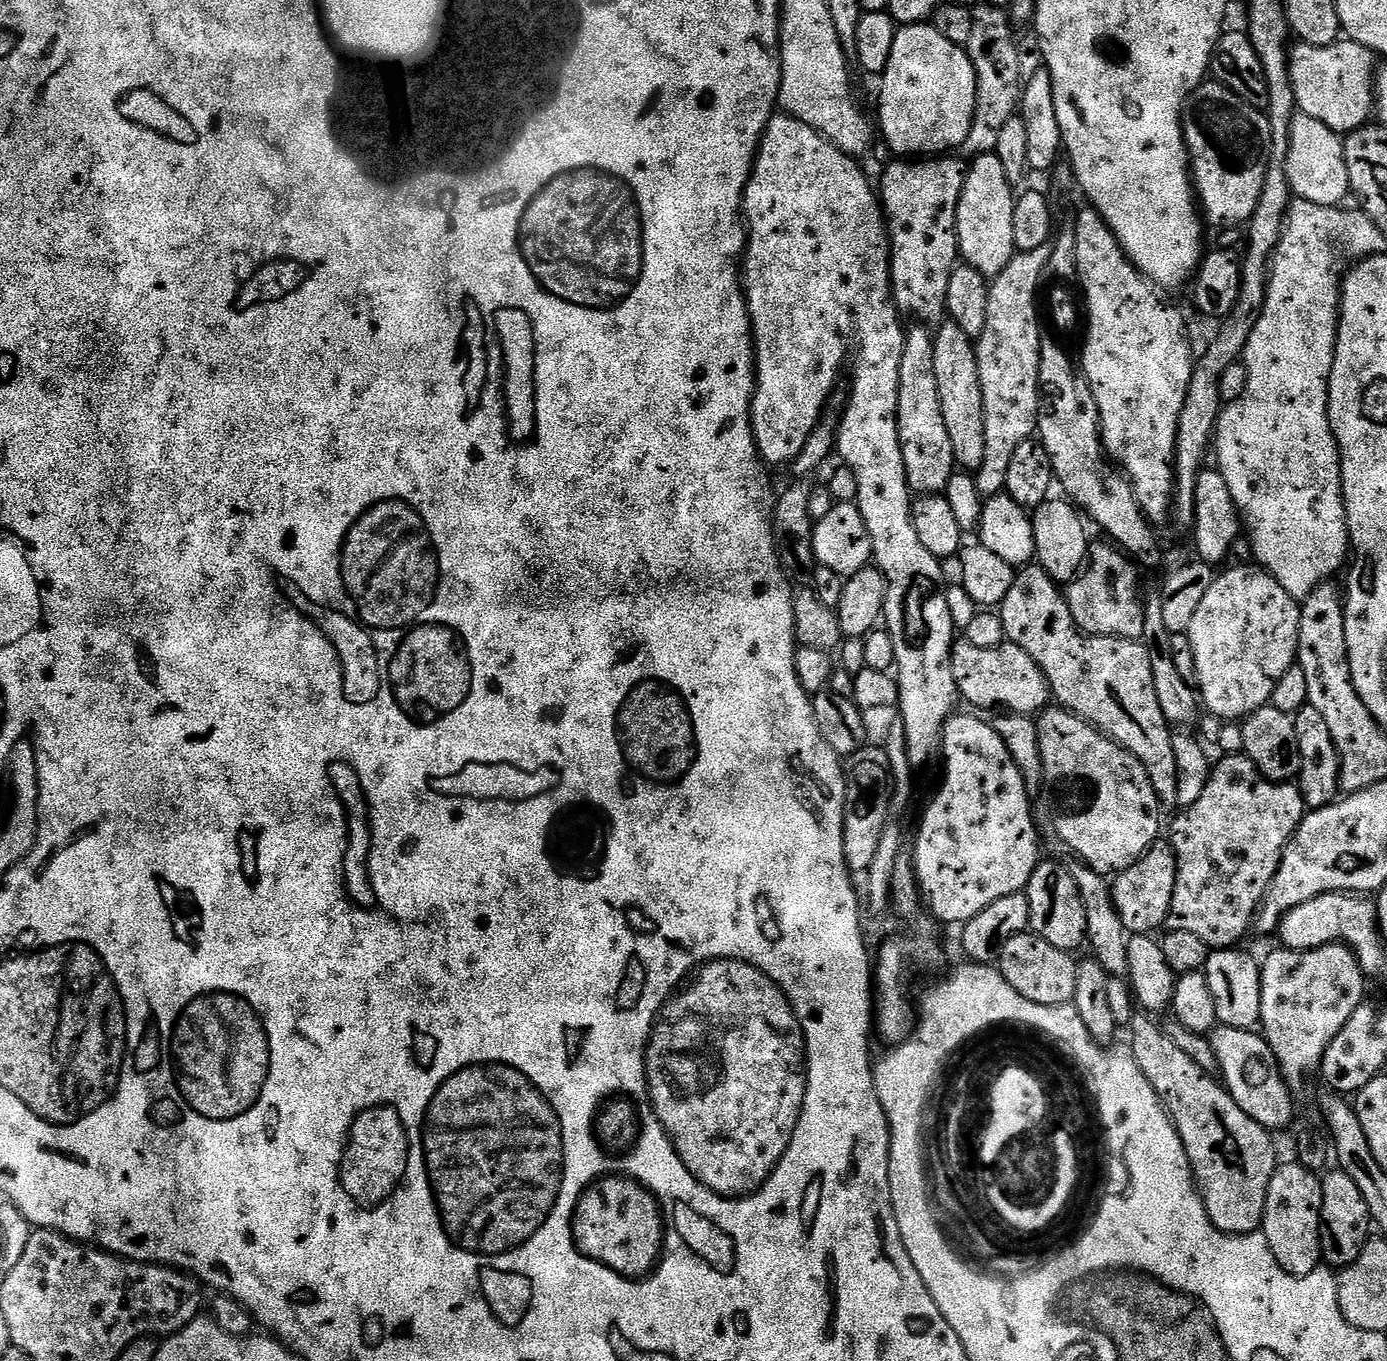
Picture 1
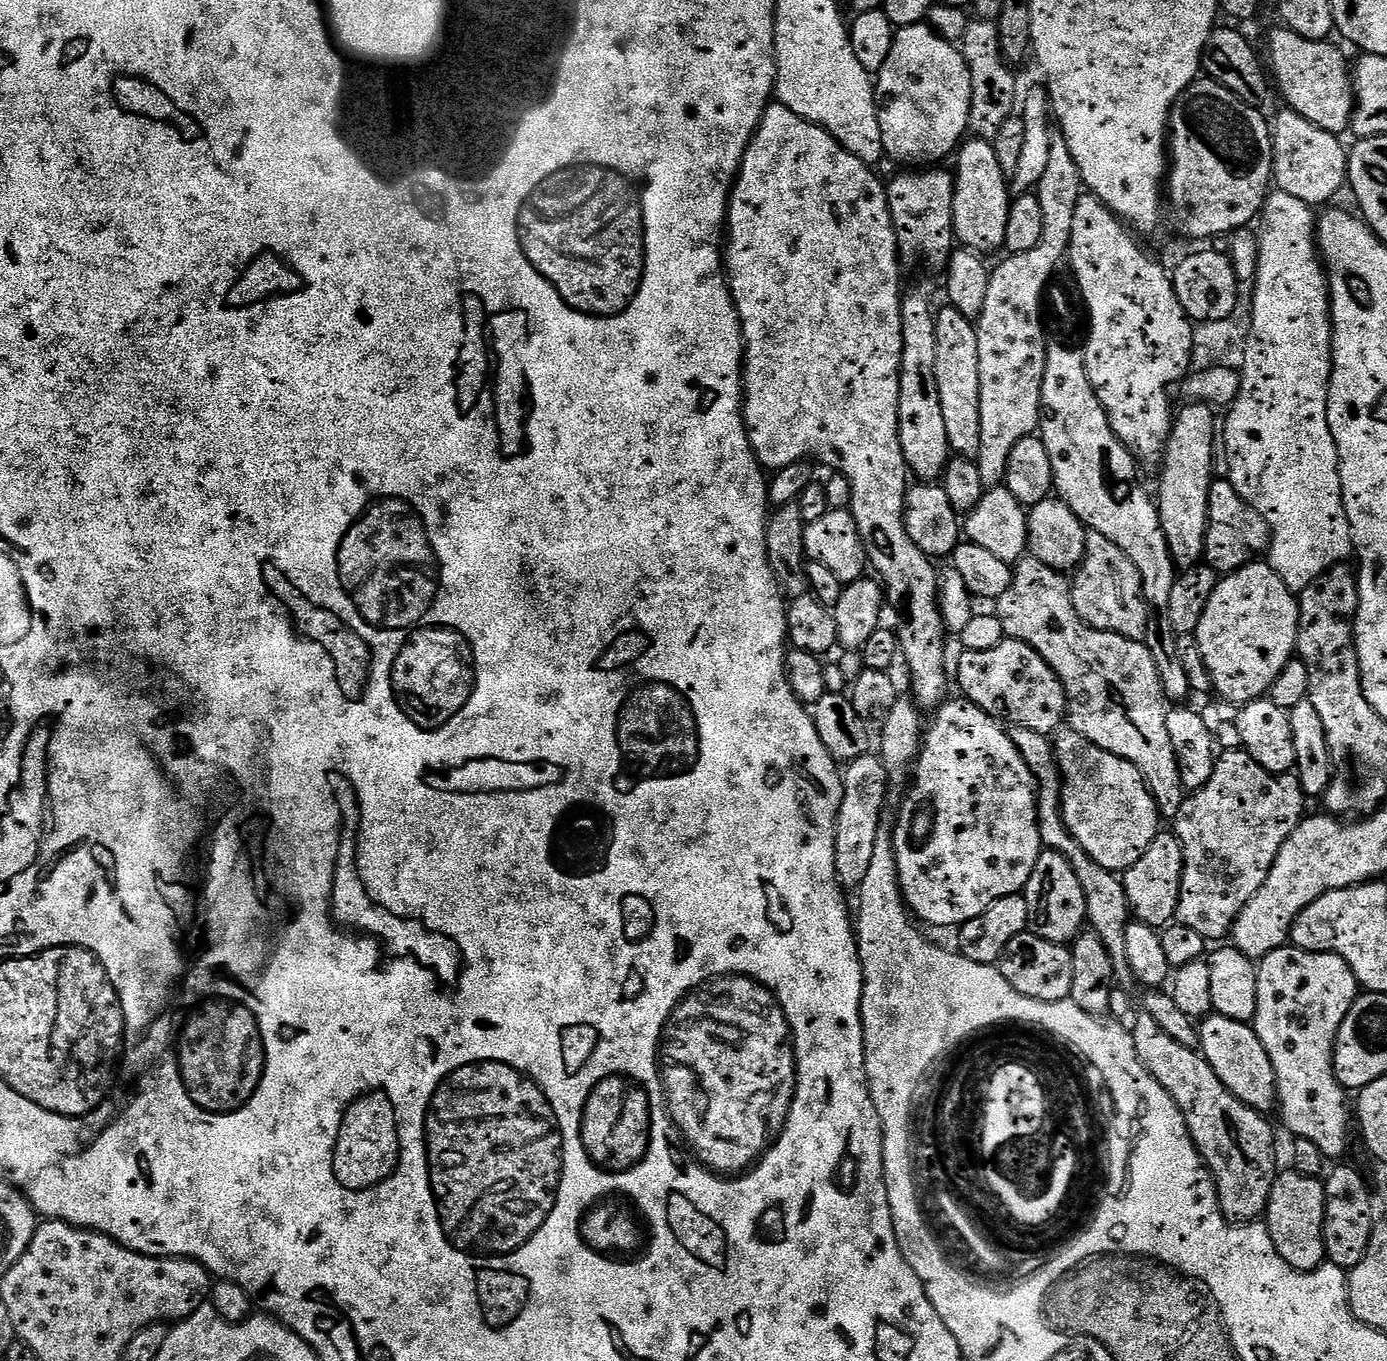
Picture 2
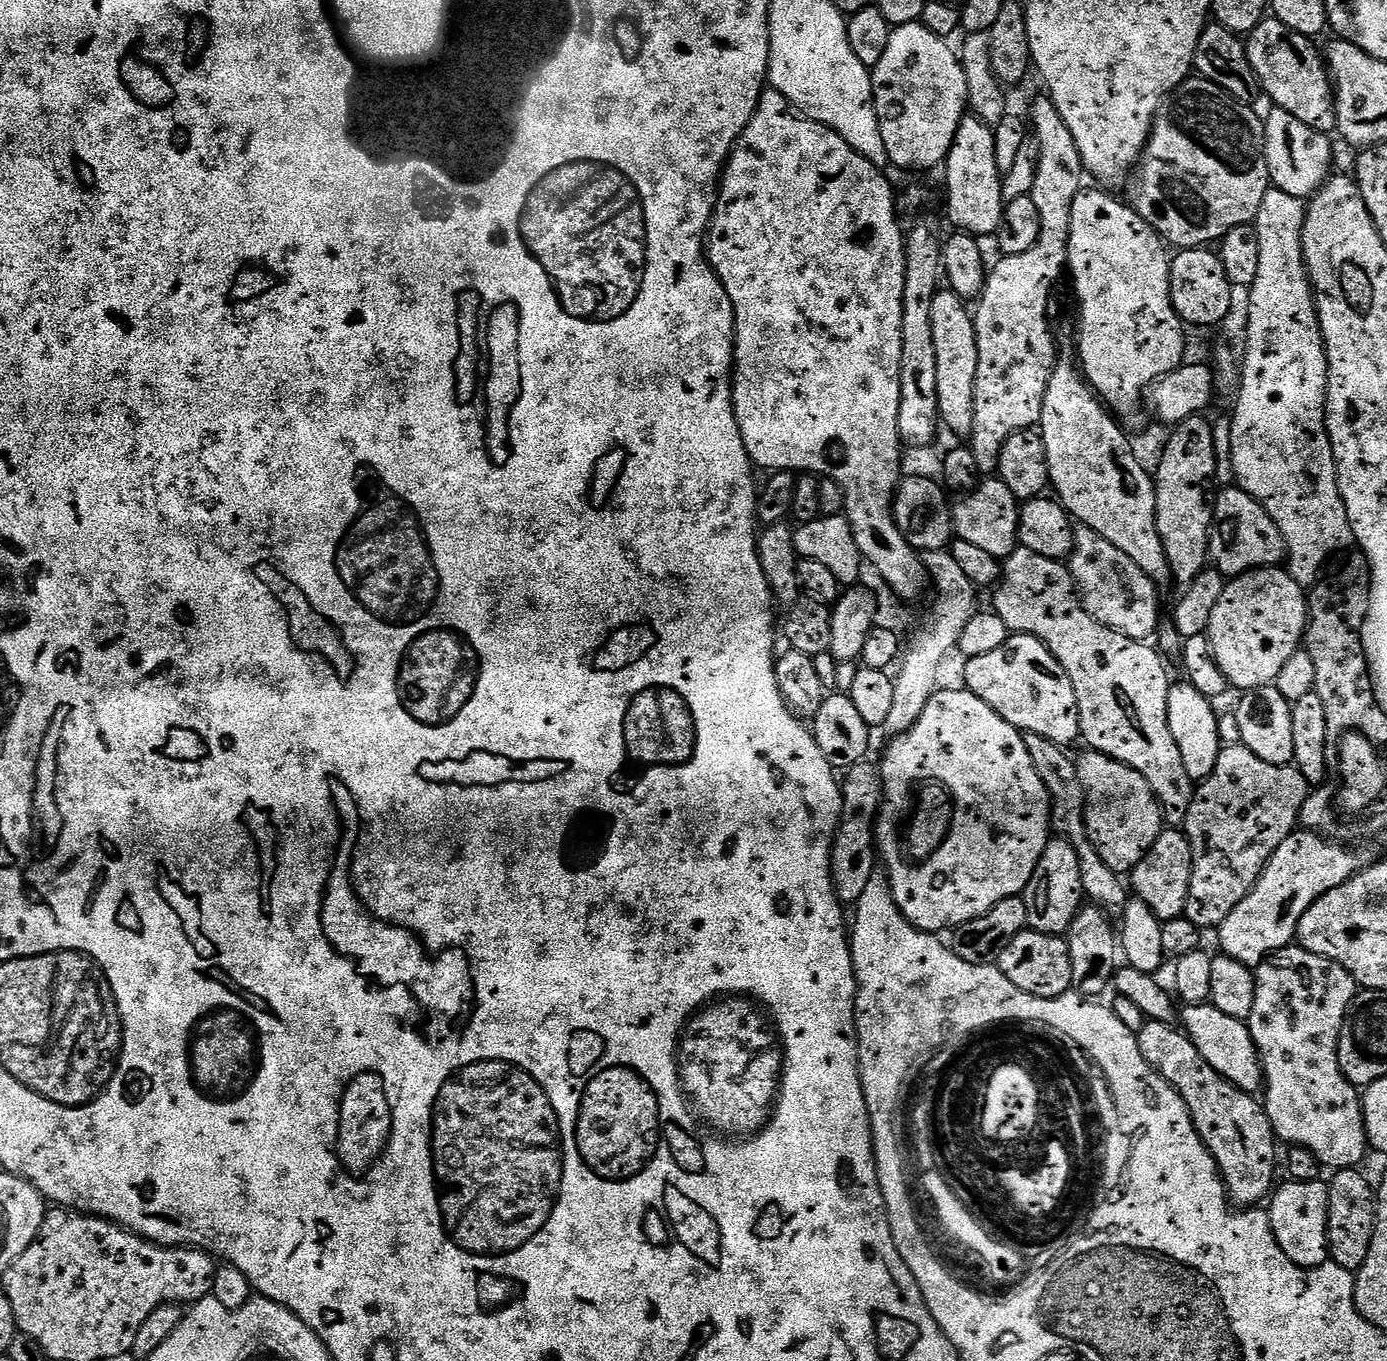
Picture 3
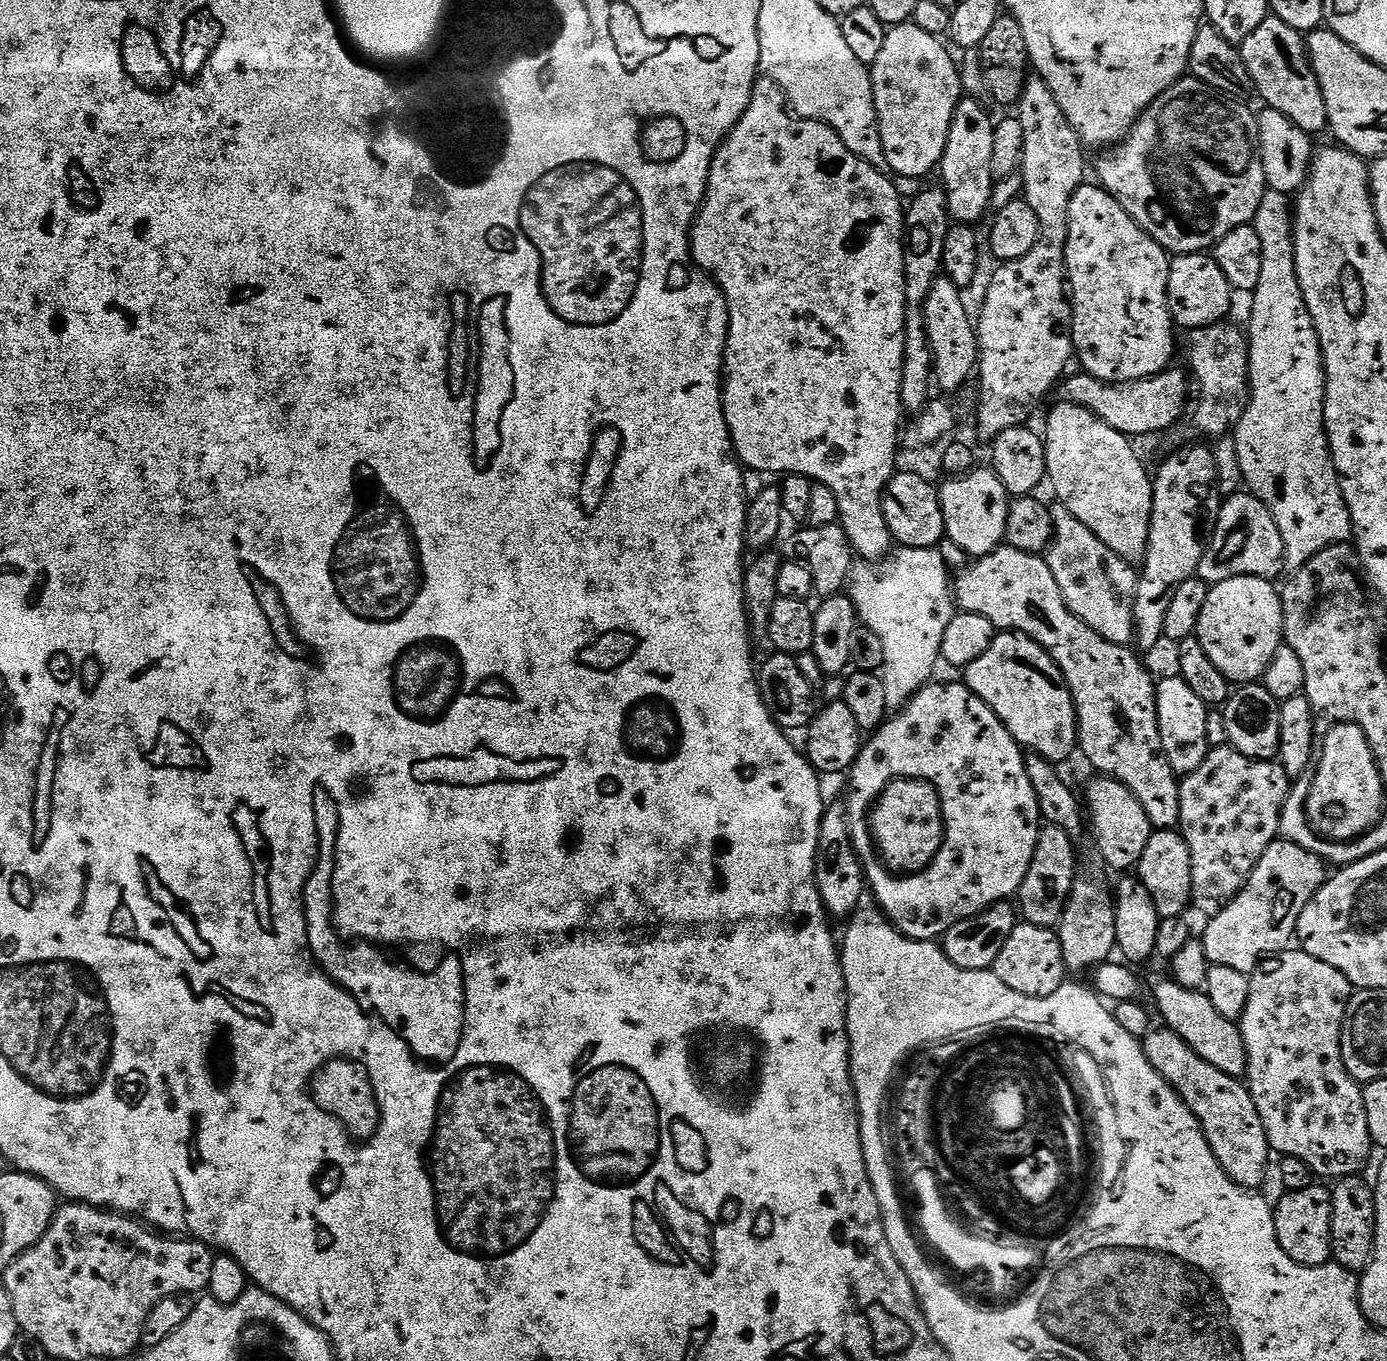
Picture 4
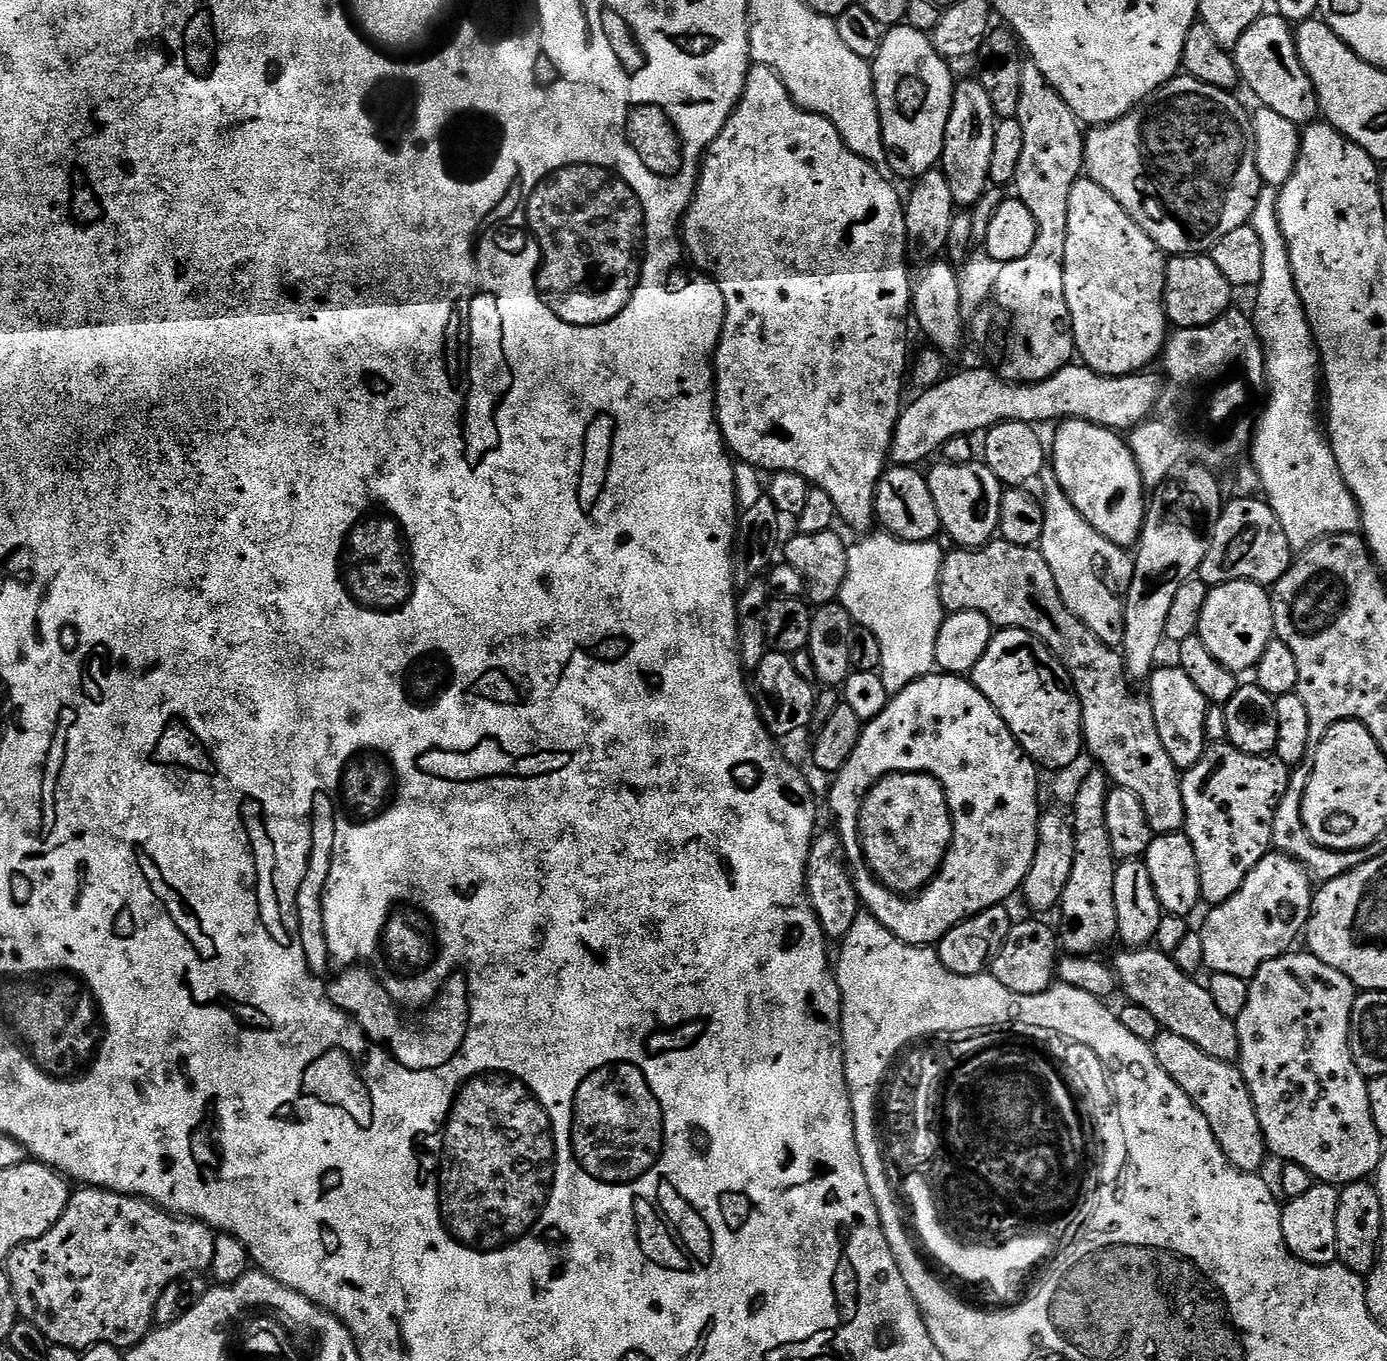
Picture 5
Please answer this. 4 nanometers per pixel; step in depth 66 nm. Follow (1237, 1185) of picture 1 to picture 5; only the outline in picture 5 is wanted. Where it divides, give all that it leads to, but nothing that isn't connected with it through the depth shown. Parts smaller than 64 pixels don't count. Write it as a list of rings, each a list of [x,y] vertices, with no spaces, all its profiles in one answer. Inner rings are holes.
[[[1162,1030],[1158,1038],[1152,1040],[1151,1046],[1158,1066],[1162,1066],[1162,1070],[1166,1070],[1174,1082],[1178,1082],[1194,1106],[1198,1106],[1206,1122],[1210,1122],[1210,1130],[1214,1130],[1214,1138],[1218,1146],[1222,1146],[1222,1154],[1226,1154],[1226,1158],[1238,1170],[1259,1173],[1260,1163],[1266,1157],[1264,1135],[1239,1067],[1227,1060],[1210,1058],[1210,1054],[1206,1054],[1206,1050],[1198,1050],[1194,1042],[1186,1042],[1182,1034]]]

